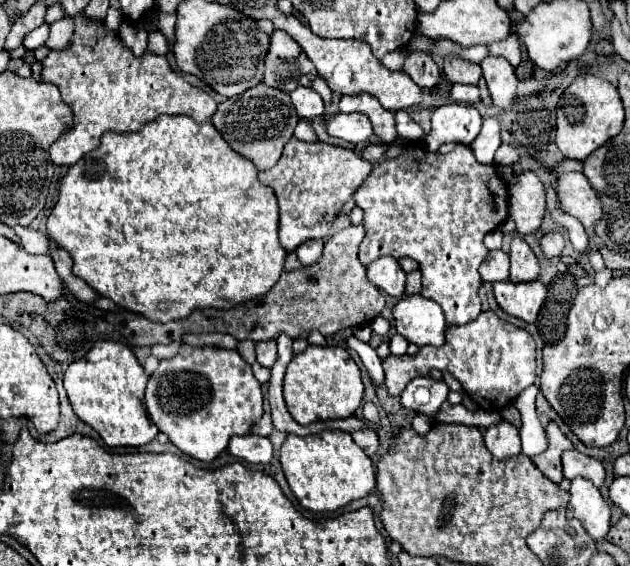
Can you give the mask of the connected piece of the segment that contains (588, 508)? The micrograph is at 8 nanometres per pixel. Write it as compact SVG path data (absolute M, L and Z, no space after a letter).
M577 476L571 480L569 494L571 500L567 504L567 514L579 518L593 540L603 538L611 526L611 508L603 500L599 488L593 486L593 482Z

